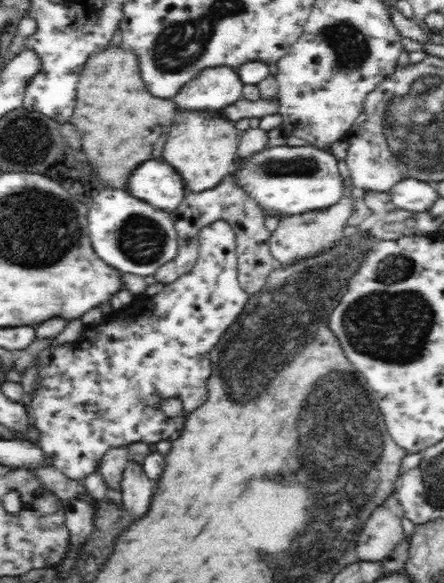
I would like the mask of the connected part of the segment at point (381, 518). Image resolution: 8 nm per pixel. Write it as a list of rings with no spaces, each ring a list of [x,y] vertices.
[[[395,496],[379,505],[361,529],[356,545],[358,560],[380,561],[403,536],[401,518],[404,517]]]

